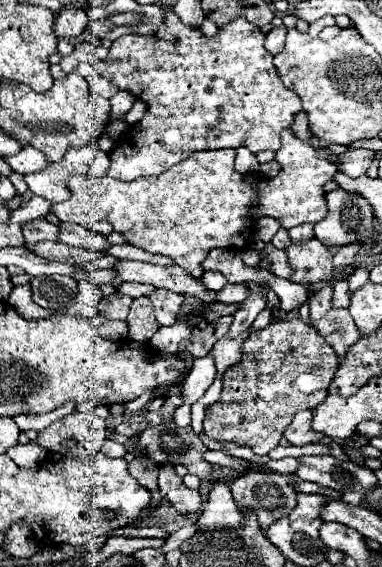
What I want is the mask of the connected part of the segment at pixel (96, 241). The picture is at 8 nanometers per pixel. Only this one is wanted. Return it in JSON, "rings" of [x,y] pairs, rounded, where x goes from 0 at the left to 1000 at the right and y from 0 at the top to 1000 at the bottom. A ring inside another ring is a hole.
{"rings":[[[194,392],[157,395],[152,423],[178,434],[215,434],[215,437],[236,437],[236,441],[267,441],[283,434],[283,423],[272,416],[246,413],[241,406],[220,402],[209,395],[194,395]]]}

